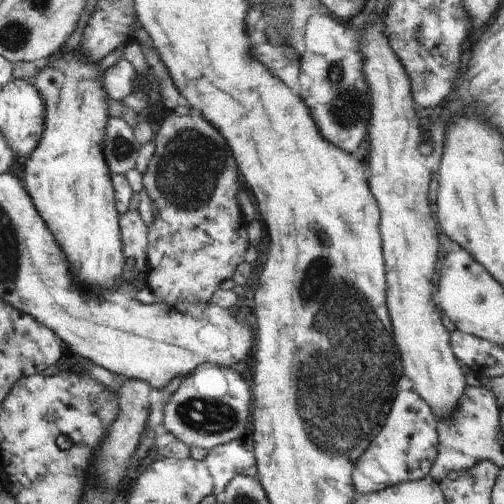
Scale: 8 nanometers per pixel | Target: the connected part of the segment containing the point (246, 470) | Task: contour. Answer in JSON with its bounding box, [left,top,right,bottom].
[203,433,257,497]

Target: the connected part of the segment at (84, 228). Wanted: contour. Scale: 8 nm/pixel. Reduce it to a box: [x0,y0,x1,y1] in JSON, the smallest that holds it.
[25,48,130,290]

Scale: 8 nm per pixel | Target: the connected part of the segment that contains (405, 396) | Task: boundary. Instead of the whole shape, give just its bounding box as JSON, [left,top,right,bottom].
[352,389,439,495]

